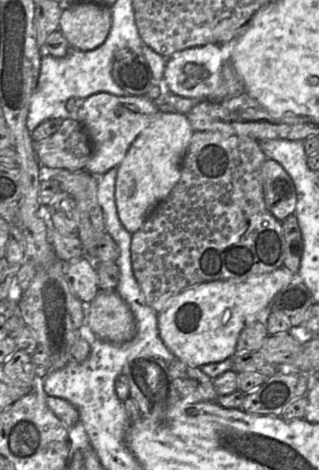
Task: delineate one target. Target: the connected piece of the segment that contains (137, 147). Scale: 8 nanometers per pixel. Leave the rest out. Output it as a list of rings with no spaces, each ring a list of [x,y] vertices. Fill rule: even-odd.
[[[158,112],[139,134],[118,166],[115,201],[119,219],[125,229],[136,233],[159,203],[178,183],[184,156],[194,131],[187,115]]]

